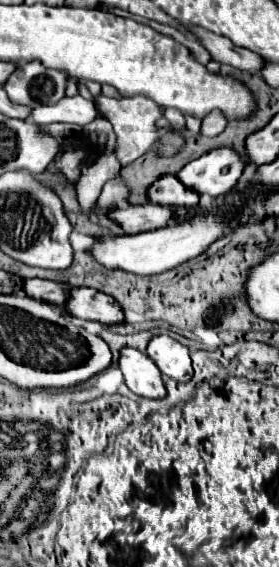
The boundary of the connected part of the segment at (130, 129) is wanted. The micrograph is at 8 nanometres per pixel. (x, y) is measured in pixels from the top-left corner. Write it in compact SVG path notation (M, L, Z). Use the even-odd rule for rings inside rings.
M99 96L97 104L117 134L117 160L123 166L129 166L139 156L143 156L155 144L155 140L167 132L167 128L157 128L155 122L161 118L161 108L147 96L131 96L131 98Z

